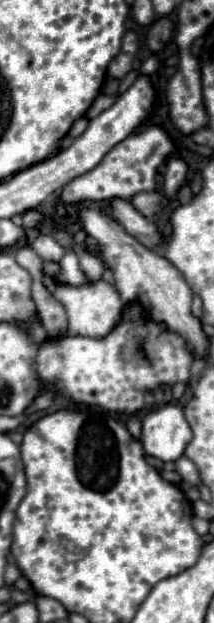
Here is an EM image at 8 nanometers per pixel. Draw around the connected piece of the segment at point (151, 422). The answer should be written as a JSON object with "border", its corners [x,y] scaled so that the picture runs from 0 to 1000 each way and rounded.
{"border":[[[776,648],[673,668],[654,706],[692,732],[757,742],[813,742],[860,729],[879,706],[897,706],[897,690],[850,655],[822,648]]]}

